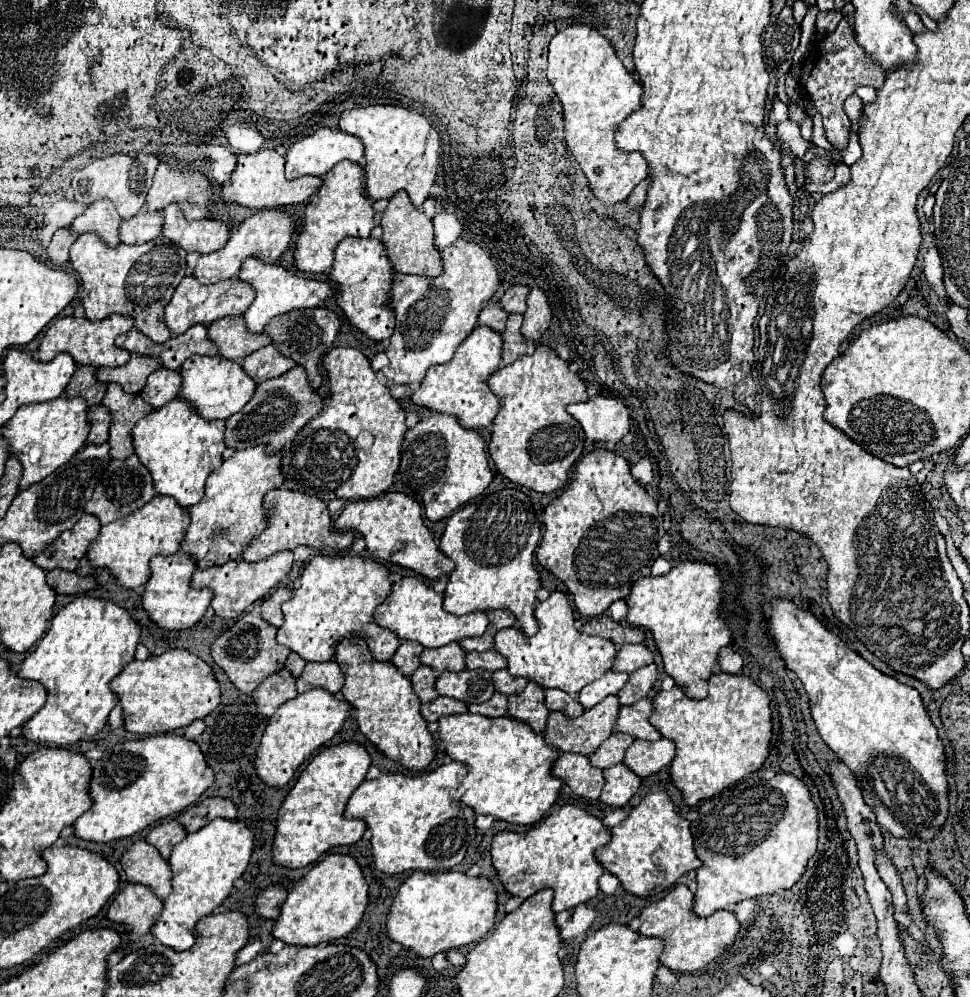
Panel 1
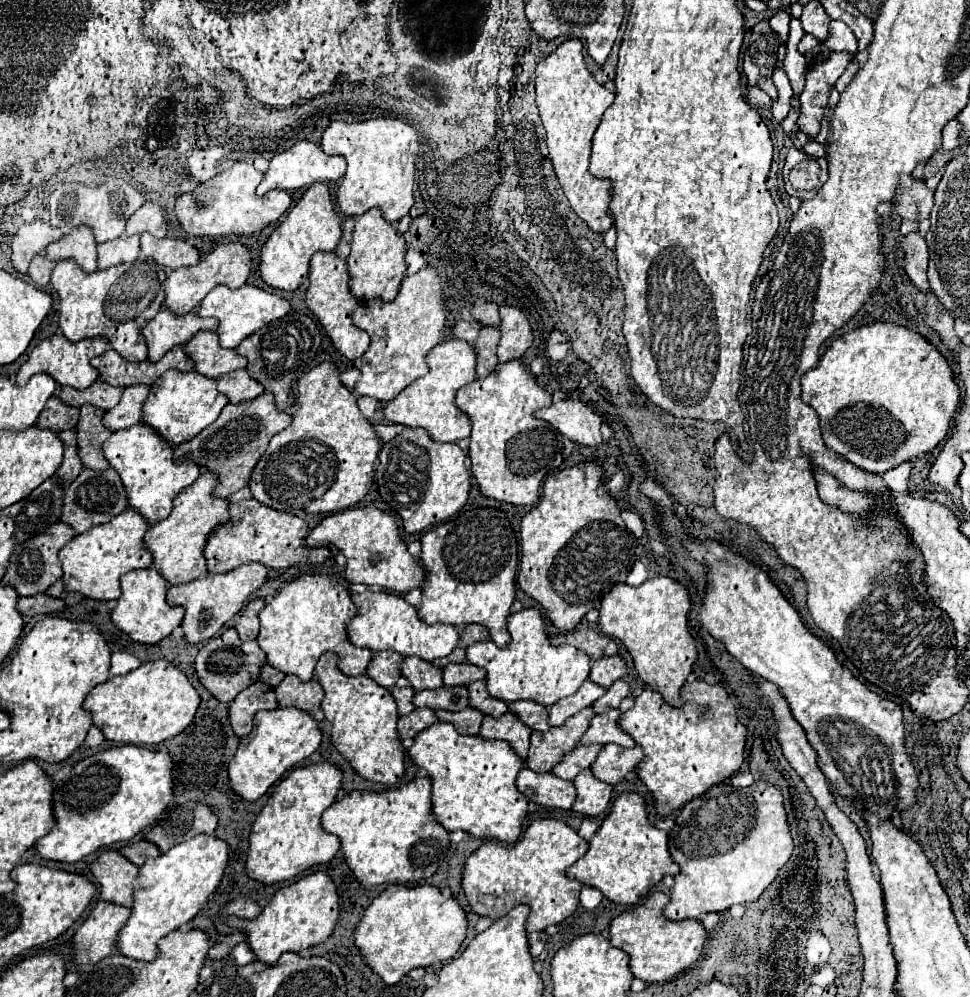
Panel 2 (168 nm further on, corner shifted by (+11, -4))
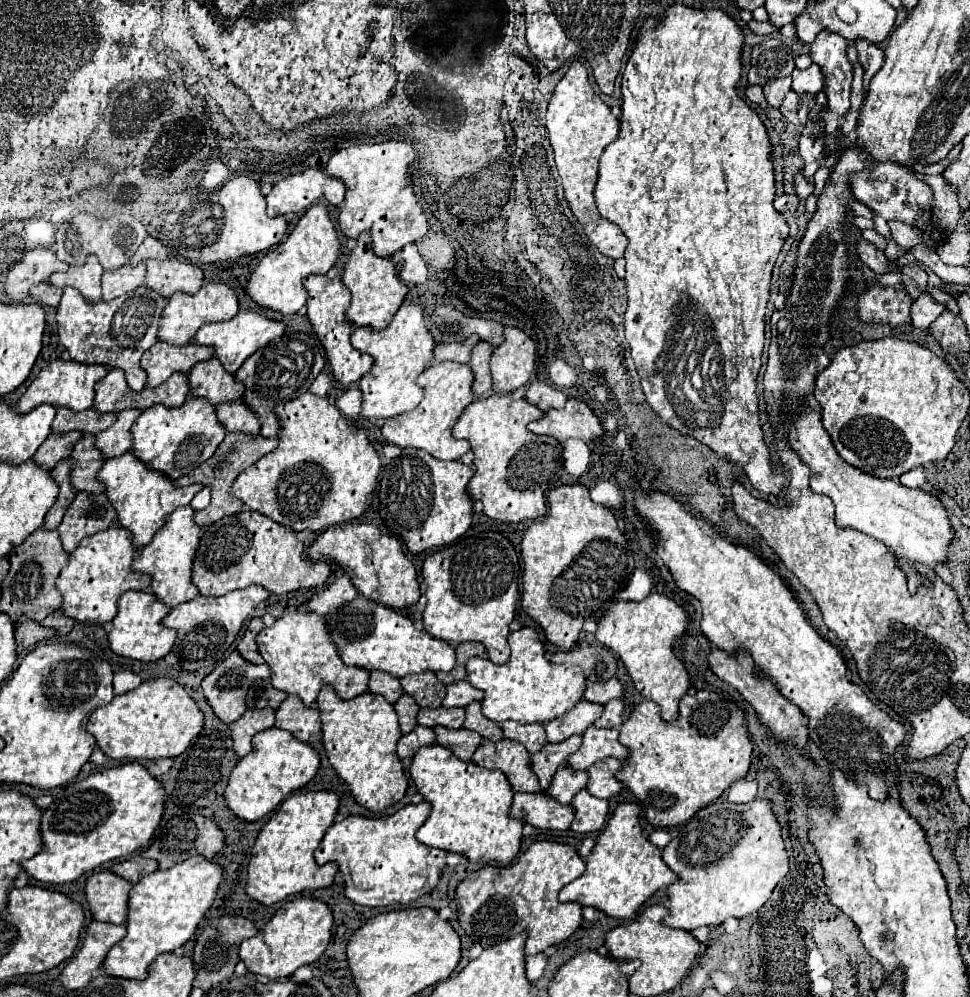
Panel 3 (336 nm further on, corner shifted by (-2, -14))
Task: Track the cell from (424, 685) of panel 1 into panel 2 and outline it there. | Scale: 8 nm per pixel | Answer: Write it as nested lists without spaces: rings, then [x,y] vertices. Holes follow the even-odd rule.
[[[404,676],[396,682],[396,686],[390,690],[390,694],[392,694],[394,700],[396,700],[396,706],[398,706],[398,714],[400,714],[400,716],[410,714],[410,712],[414,710],[414,706],[412,706],[414,690],[412,690],[412,686],[408,684],[408,680],[404,680]]]

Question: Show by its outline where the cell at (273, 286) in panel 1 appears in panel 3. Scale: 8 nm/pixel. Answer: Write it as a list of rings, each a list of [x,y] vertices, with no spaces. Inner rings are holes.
[[[243,310],[237,316],[233,316],[231,320],[223,320],[223,322],[213,322],[213,324],[205,324],[199,328],[199,332],[195,334],[193,342],[197,344],[205,344],[205,346],[213,346],[215,348],[215,356],[221,360],[221,364],[225,366],[225,370],[229,372],[237,372],[241,368],[241,364],[261,346],[269,344],[273,338],[281,336],[285,332],[285,324],[277,322],[277,320],[269,320],[267,316],[255,312],[255,310]]]

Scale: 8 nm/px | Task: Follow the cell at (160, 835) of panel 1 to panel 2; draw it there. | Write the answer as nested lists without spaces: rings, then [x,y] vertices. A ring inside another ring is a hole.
[[[138,840],[138,842],[130,844],[130,846],[124,846],[124,848],[120,848],[118,852],[120,852],[124,858],[128,858],[132,864],[136,864],[136,866],[144,864],[148,858],[160,856],[158,848],[156,848],[152,842],[146,842],[146,840]]]

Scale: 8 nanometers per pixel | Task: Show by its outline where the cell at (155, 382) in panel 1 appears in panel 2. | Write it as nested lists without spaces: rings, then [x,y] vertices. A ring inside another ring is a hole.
[[[144,384],[124,388],[120,402],[116,404],[116,408],[112,408],[104,414],[102,424],[108,430],[116,432],[116,430],[126,430],[126,428],[134,426],[136,422],[140,422],[142,420],[142,404],[144,404],[148,392],[150,392],[150,386],[144,386]]]

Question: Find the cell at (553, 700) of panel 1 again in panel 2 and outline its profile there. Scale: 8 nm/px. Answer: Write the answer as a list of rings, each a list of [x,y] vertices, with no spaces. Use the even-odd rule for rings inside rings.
[[[520,700],[520,702],[508,704],[508,712],[518,716],[532,730],[546,732],[550,728],[548,726],[548,714],[546,714],[546,708],[542,704],[536,704],[530,700]]]

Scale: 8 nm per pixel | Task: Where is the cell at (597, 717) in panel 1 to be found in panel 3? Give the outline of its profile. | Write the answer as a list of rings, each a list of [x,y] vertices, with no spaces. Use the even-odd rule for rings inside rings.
[[[573,736],[573,738],[567,738],[563,742],[557,742],[557,744],[545,744],[537,754],[531,756],[533,770],[535,770],[543,790],[551,784],[557,768],[567,764],[569,756],[573,752],[577,752],[579,748],[581,748],[581,736]]]

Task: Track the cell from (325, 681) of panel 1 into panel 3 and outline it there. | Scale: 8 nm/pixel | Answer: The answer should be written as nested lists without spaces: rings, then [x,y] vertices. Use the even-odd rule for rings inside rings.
[[[287,696],[285,702],[279,706],[275,714],[277,728],[289,730],[295,734],[295,738],[301,738],[303,742],[309,740],[311,734],[321,730],[321,716],[317,708],[309,708],[303,704],[299,696]]]

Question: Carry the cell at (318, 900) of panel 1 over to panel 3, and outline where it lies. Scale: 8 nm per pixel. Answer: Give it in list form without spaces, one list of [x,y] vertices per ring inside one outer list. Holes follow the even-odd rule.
[[[295,898],[285,902],[257,936],[245,938],[245,942],[241,942],[239,958],[253,974],[261,974],[271,980],[285,978],[291,976],[299,966],[313,964],[321,958],[325,946],[331,942],[331,928],[333,912],[323,900]]]

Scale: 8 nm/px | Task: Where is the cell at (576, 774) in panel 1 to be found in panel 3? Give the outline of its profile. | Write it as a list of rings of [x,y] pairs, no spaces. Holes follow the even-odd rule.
[[[517,792],[511,806],[513,818],[523,818],[535,828],[551,828],[551,830],[567,830],[575,820],[575,808],[557,802],[545,792],[529,794]]]

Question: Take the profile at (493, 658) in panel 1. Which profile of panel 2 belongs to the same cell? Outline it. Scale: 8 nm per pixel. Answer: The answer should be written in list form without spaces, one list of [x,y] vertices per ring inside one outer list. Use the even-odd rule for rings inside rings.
[[[448,664],[444,668],[444,686],[468,686],[474,680],[484,680],[486,672],[472,664]]]

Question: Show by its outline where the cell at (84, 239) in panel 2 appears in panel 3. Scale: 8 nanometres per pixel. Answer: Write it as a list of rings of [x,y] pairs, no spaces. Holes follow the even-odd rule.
[[[89,254],[87,262],[83,266],[69,266],[67,272],[55,272],[49,278],[49,282],[57,288],[73,286],[73,288],[81,290],[81,294],[85,294],[85,298],[89,298],[89,302],[97,302],[97,300],[101,300],[101,274],[103,274],[103,268],[101,268],[97,256]]]

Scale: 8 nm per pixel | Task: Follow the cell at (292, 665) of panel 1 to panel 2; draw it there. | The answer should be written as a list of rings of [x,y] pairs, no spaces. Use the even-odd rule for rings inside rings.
[[[268,664],[260,670],[260,682],[268,684],[268,686],[272,686],[272,688],[276,688],[276,686],[282,682],[282,678],[284,678],[284,674],[278,672],[276,668],[268,666]]]

